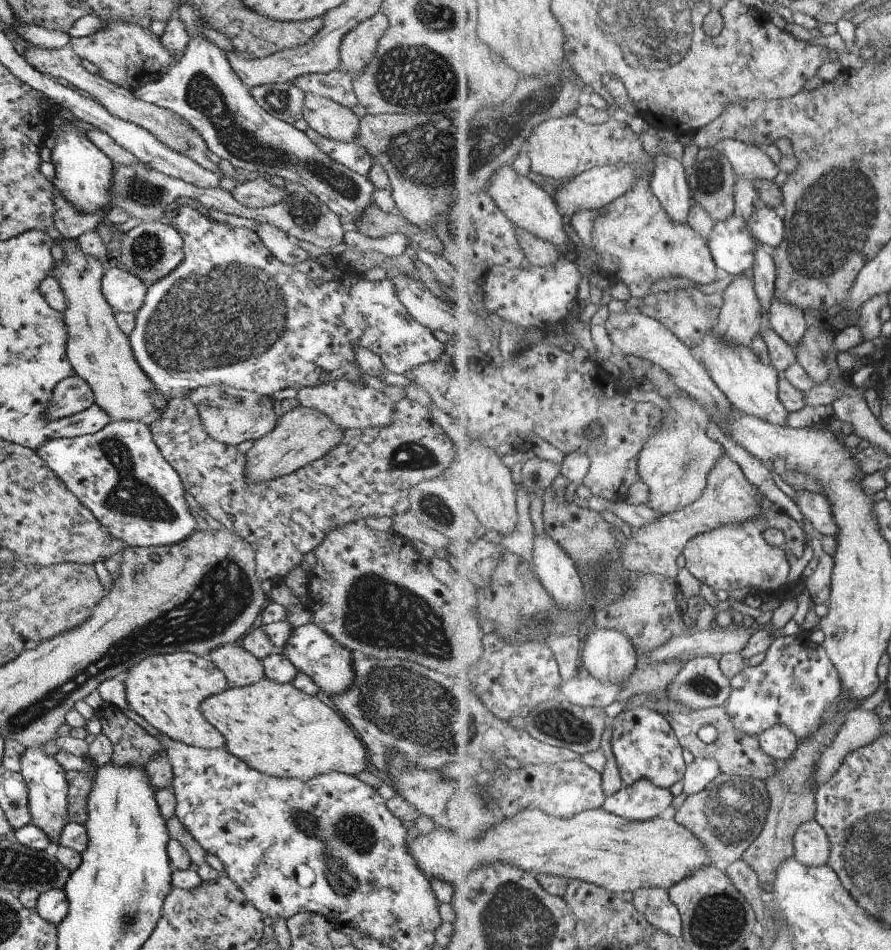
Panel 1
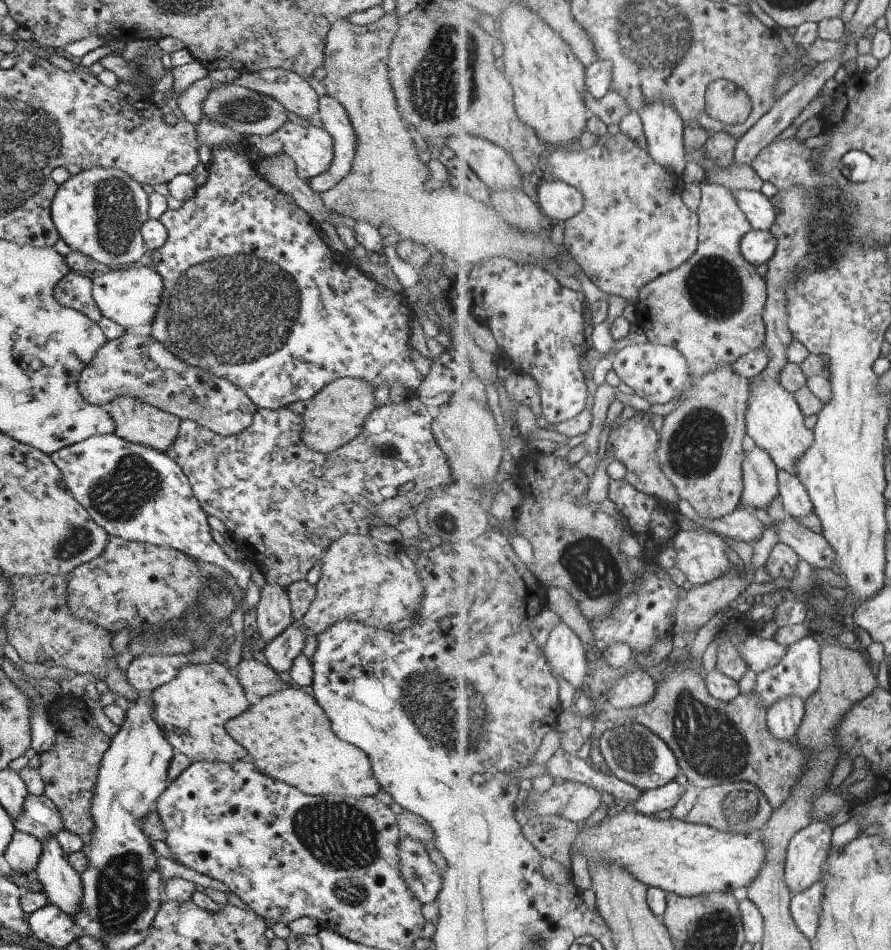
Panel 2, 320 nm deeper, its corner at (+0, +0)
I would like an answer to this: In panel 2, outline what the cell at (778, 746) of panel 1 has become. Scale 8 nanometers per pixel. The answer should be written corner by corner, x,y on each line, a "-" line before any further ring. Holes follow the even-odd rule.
790,696
777,701
768,710
768,727
778,738
793,739
806,713
806,702
801,697

